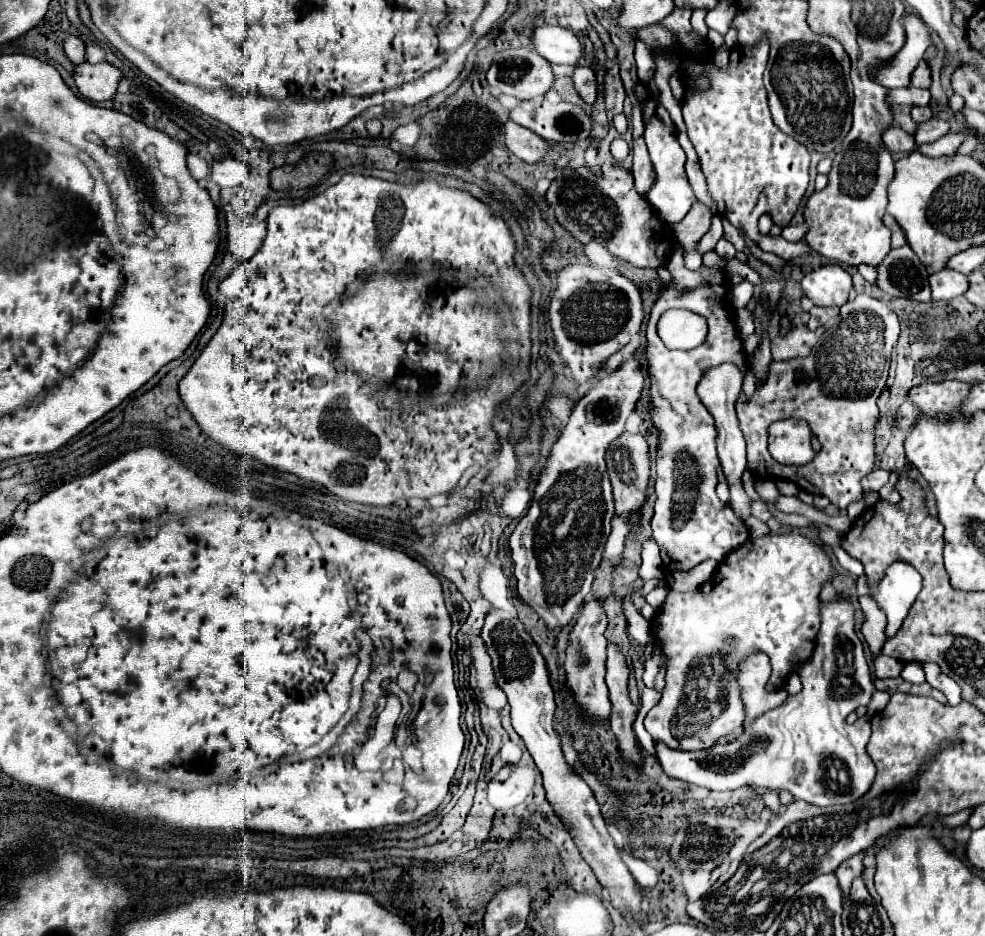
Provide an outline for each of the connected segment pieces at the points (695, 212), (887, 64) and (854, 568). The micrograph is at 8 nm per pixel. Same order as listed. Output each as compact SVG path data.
M696 201L690 213L680 223L670 225L672 237L684 249L684 263L692 271L702 265L702 253L698 253L698 243L710 229L710 223L712 223L712 211L702 201Z
M906 13L904 29L904 47L890 57L890 61L882 61L870 71L870 77L874 77L874 81L886 89L911 87L911 74L923 59L926 49L932 45L930 29L924 25L924 21L920 21L920 17L916 17L916 13Z
M833 547L833 553L838 563L849 571L851 574L860 577L864 574L864 567L861 562L852 558L844 549L841 547Z

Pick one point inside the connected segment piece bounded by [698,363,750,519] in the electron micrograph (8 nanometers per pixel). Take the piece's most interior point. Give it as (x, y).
(720, 387)

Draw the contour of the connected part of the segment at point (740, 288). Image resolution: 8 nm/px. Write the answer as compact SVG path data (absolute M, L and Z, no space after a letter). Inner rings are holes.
M741 282L732 286L729 293L729 301L735 309L746 307L753 298L755 285L750 282Z

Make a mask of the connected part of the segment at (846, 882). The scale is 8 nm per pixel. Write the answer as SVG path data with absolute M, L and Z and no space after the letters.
M858 853L854 857L850 857L848 861L844 861L836 871L834 875L838 877L838 885L844 893L844 901L848 901L848 893L850 893L850 885L856 877L862 875L862 859L864 859L864 853Z

